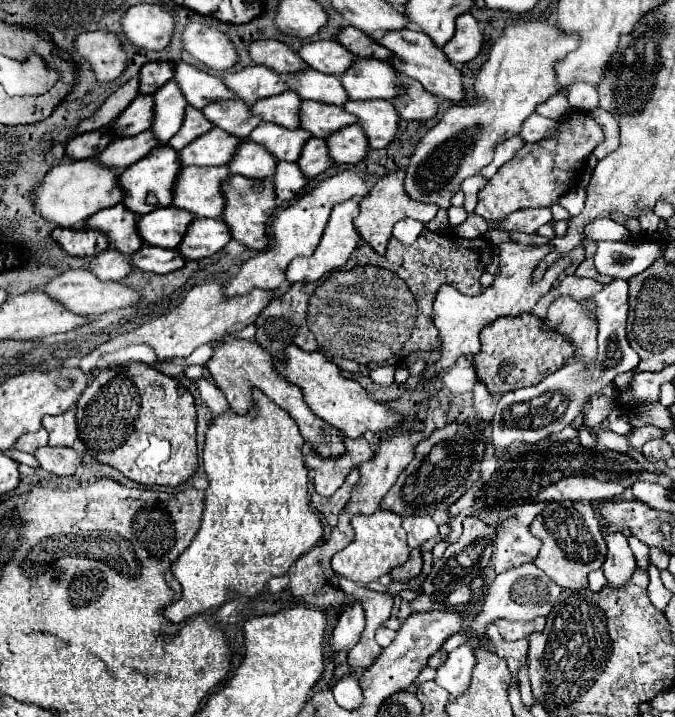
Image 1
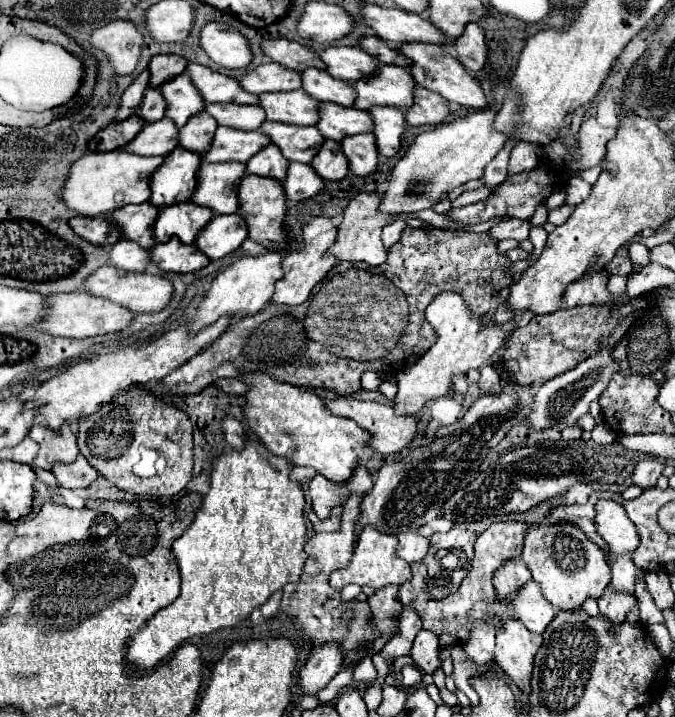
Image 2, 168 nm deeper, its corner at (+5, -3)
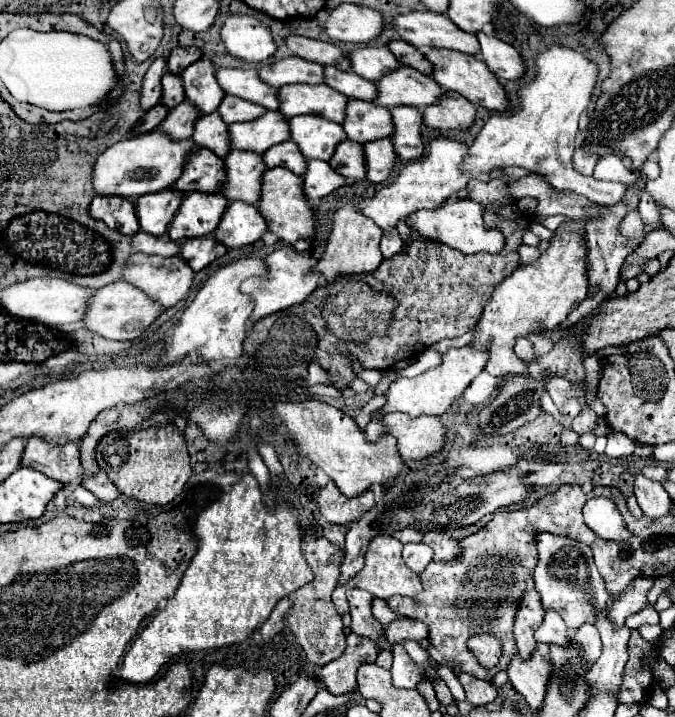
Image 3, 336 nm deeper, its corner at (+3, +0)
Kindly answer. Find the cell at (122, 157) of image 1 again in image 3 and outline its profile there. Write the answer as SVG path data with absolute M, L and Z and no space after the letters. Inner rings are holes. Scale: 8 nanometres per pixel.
M183 101L181 105L173 107L169 111L169 115L165 117L165 121L159 123L157 131L165 133L167 137L171 137L173 141L183 141L183 139L189 139L191 133L193 133L193 123L195 119L199 117L201 113L191 107L187 101Z

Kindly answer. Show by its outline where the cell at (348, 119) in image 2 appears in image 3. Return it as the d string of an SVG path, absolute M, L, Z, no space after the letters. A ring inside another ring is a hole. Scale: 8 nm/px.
M347 101L345 121L341 123L347 137L357 143L367 143L373 139L389 137L393 123L389 119L389 109L377 107L371 101Z

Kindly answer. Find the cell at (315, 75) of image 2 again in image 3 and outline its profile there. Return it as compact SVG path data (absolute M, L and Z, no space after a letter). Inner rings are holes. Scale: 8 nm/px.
M325 67L325 83L349 99L371 101L373 95L377 95L377 89L371 81L365 81L351 71L339 71L335 67Z

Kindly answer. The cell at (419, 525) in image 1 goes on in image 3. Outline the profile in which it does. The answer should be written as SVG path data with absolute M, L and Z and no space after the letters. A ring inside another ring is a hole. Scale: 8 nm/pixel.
M405 543L403 545L403 561L415 573L421 573L433 559L433 551L425 543Z

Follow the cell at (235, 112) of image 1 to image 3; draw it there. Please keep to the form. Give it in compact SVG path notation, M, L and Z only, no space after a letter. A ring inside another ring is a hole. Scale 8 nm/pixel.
M225 95L217 113L221 115L221 119L229 125L229 123L237 123L237 121L253 121L259 119L267 109L257 105L257 103L249 103L245 99L237 99L231 95Z

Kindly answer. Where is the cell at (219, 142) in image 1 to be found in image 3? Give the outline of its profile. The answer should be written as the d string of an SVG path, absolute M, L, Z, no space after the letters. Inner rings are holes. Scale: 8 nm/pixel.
M267 111L261 119L247 123L229 125L229 145L231 149L265 153L269 147L289 139L289 127L277 111Z

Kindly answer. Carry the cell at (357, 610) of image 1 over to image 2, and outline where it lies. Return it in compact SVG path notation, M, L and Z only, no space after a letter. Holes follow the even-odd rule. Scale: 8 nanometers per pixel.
M325 644L319 650L313 650L307 664L299 670L299 688L303 696L317 694L323 690L329 680L343 668L343 656L345 652L339 648L339 644Z

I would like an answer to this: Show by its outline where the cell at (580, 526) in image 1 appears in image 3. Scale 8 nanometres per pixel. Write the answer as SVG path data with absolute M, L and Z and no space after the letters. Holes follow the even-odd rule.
M539 533L537 535L537 551L539 561L533 571L535 589L541 595L543 607L555 609L569 629L579 629L585 621L593 623L593 615L597 611L605 611L609 603L609 593L605 589L605 581L593 563L591 549L571 537Z

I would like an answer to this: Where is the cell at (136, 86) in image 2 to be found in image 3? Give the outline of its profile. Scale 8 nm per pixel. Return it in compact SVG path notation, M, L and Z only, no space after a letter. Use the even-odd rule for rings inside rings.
M155 59L149 67L149 71L143 77L143 85L141 85L141 109L149 111L151 107L155 107L159 103L159 95L161 95L161 77L167 69L165 59Z

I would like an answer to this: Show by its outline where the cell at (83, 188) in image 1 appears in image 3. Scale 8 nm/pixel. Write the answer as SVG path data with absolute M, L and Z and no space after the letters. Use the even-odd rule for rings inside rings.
M151 131L145 135L135 135L115 143L113 147L105 149L95 165L93 165L93 191L103 197L123 197L123 199L137 199L145 193L163 191L177 181L181 175L183 163L187 155L195 149L193 141L171 141L167 135L159 131Z

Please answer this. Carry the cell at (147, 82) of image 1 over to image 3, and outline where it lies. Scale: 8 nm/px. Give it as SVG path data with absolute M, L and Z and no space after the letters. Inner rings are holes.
M179 47L179 49L173 49L171 55L167 57L167 69L173 73L173 75L179 75L183 69L187 69L191 63L199 61L201 59L201 51L197 51L195 47Z

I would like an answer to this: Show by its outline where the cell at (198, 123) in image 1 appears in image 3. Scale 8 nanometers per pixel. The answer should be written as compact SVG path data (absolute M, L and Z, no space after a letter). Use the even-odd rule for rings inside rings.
M217 113L201 115L195 121L195 131L191 139L197 143L197 147L211 149L219 157L225 157L229 153L227 125L223 123L223 119Z

